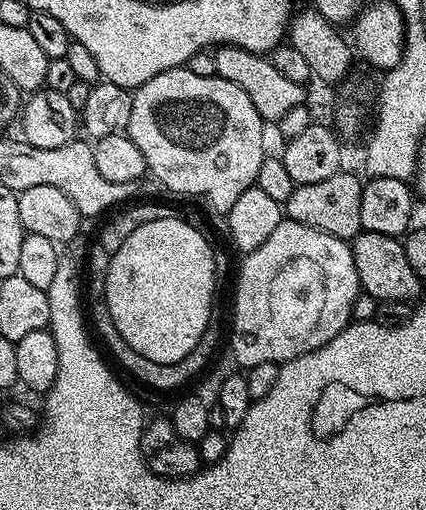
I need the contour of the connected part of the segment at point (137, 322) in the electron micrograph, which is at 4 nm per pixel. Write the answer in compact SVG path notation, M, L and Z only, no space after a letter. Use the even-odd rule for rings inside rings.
M174 215L158 217L141 227L137 227L137 231L133 231L133 235L129 235L129 239L125 239L125 243L121 243L121 247L110 258L111 262L109 263L105 286L105 300L109 307L109 315L121 335L121 339L125 339L125 343L129 343L129 347L133 347L133 351L139 351L141 355L145 355L145 359L170 362L185 359L185 355L189 351L193 351L197 338L202 335L205 323L212 320L213 317L211 300L215 297L215 253L211 250L210 243L203 238L202 231L194 229L189 222L182 221L181 218L174 217Z

